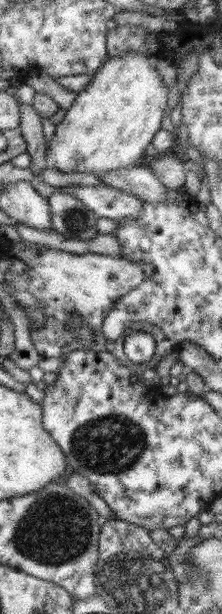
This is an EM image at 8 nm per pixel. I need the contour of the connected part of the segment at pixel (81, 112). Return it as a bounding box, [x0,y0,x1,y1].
[47,53,168,174]

